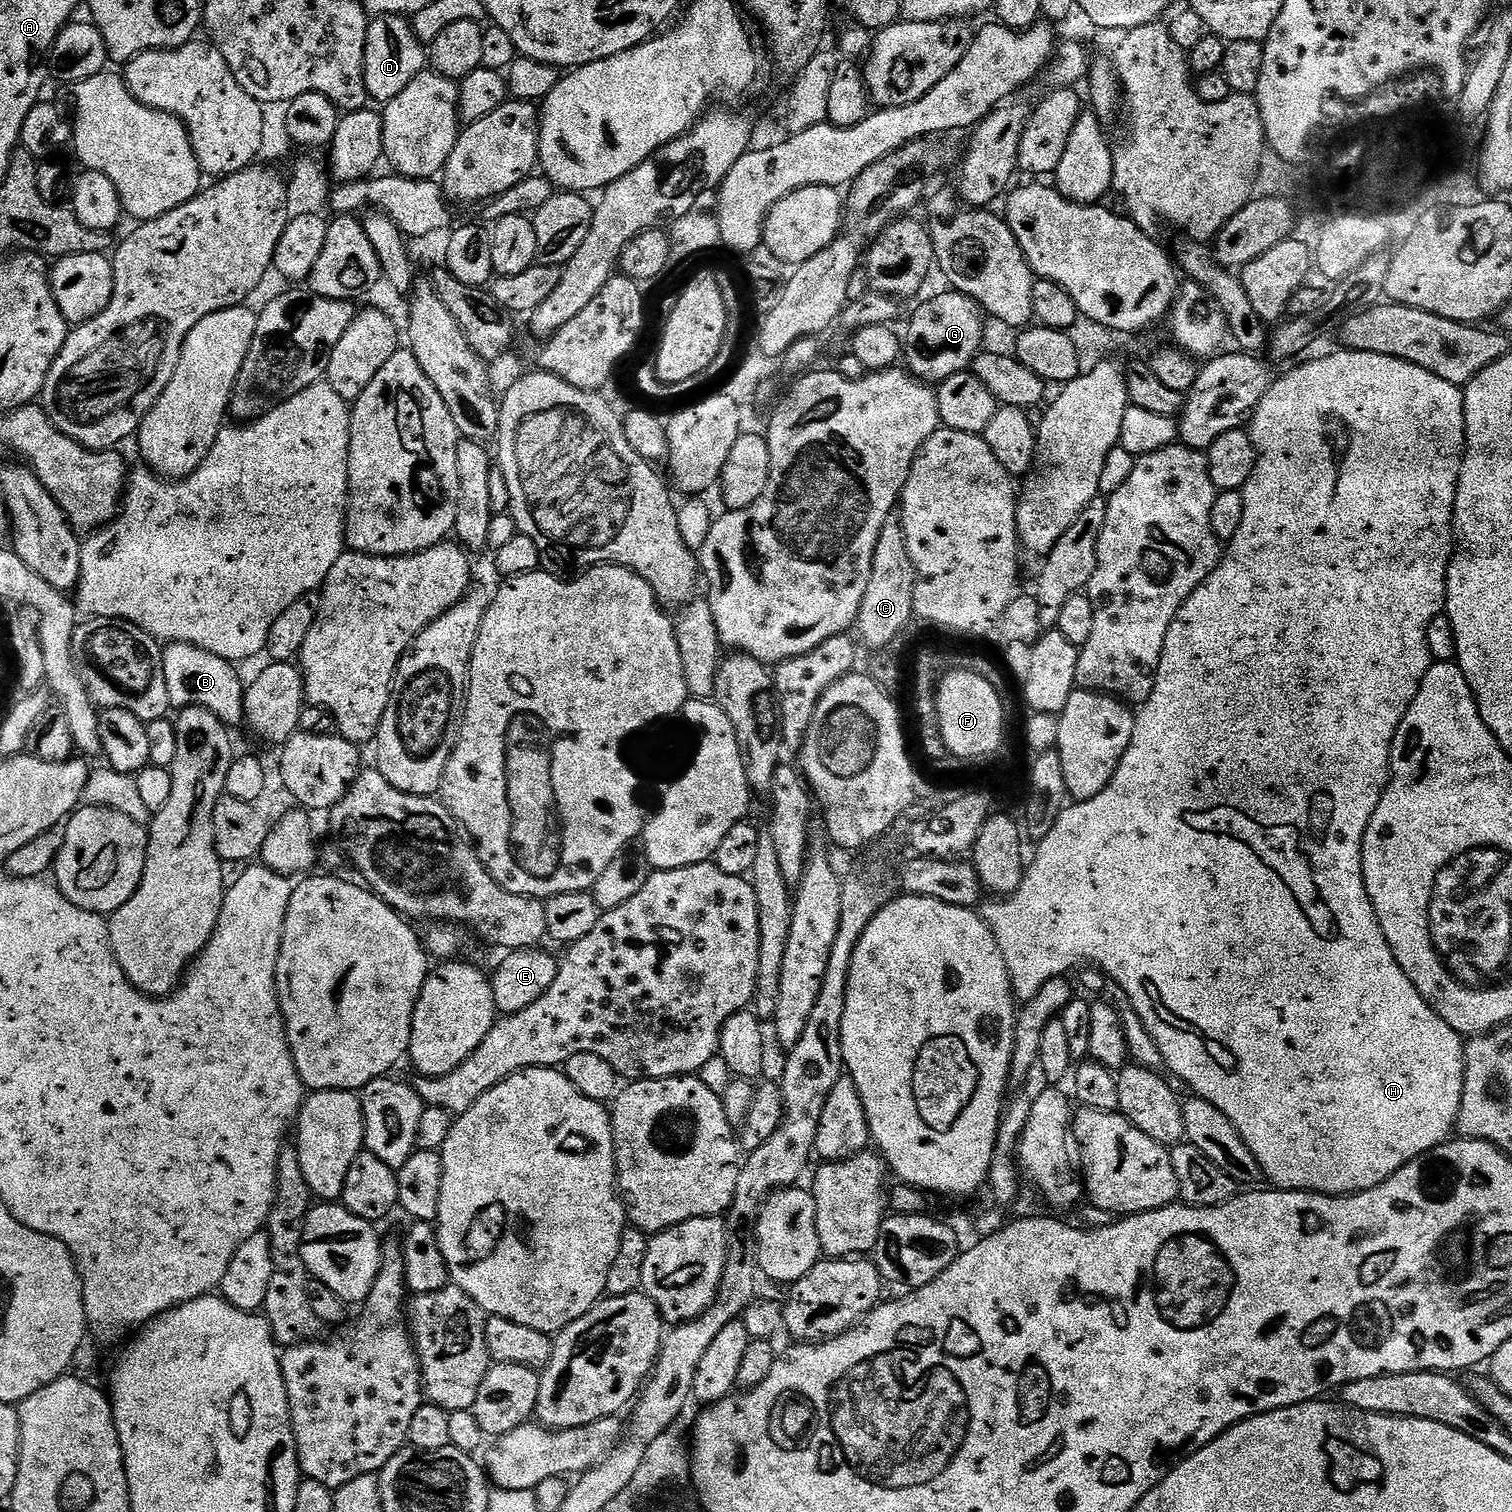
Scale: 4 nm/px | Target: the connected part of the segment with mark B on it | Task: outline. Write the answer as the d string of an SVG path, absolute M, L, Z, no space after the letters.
M172 642L164 648L164 673L166 674L166 694L173 709L201 708L210 710L214 718L223 724L243 725L245 681L240 681L236 673L237 665L230 660L218 658L196 646L183 642Z

